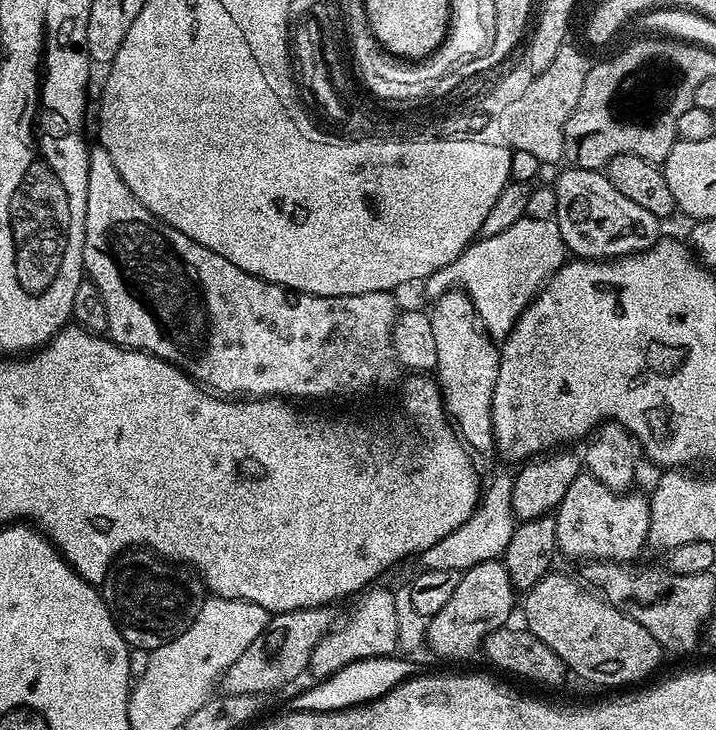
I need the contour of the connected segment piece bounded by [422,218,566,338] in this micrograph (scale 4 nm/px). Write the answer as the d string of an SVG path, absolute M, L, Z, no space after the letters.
M555 219L514 222L502 234L477 238L457 260L423 281L422 288L429 298L452 289L463 290L470 298L485 332L493 338L510 335L518 318L528 309L536 293L566 263L566 249L560 227Z

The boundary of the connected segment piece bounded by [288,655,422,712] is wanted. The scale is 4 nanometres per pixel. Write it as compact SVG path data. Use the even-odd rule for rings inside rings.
M376 656L358 659L348 663L328 678L313 683L308 690L294 696L288 704L292 712L334 712L338 709L350 708L356 704L368 703L384 696L402 681L419 675L422 668L417 661L401 656Z

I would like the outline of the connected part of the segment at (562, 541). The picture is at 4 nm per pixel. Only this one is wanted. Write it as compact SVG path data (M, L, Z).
M586 470L581 471L562 498L555 512L556 546L561 557L573 556L577 562L585 560L615 560L632 562L648 544L650 526L649 497L644 494L625 494L602 486Z

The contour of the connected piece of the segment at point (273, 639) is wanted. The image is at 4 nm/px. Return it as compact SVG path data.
M331 607L303 608L289 612L275 613L269 619L266 630L246 646L238 662L229 666L222 677L223 691L229 696L250 694L261 698L267 692L276 692L287 684L292 684L300 675L308 672L308 663L314 648L322 637L334 628Z

